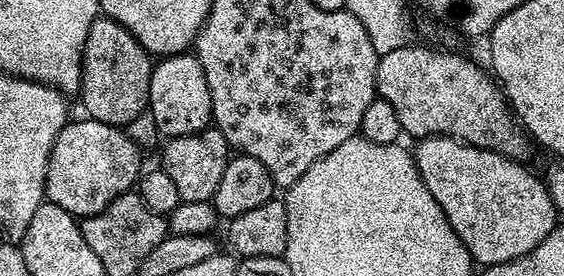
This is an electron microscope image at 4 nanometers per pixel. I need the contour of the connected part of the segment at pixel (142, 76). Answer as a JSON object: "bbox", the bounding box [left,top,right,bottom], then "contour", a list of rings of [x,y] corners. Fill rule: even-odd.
{"bbox":[78,16,153,127],"contour":[[[98,16],[83,48],[83,73],[78,98],[89,119],[116,127],[127,126],[147,109],[153,59],[141,43],[116,20]]]}

